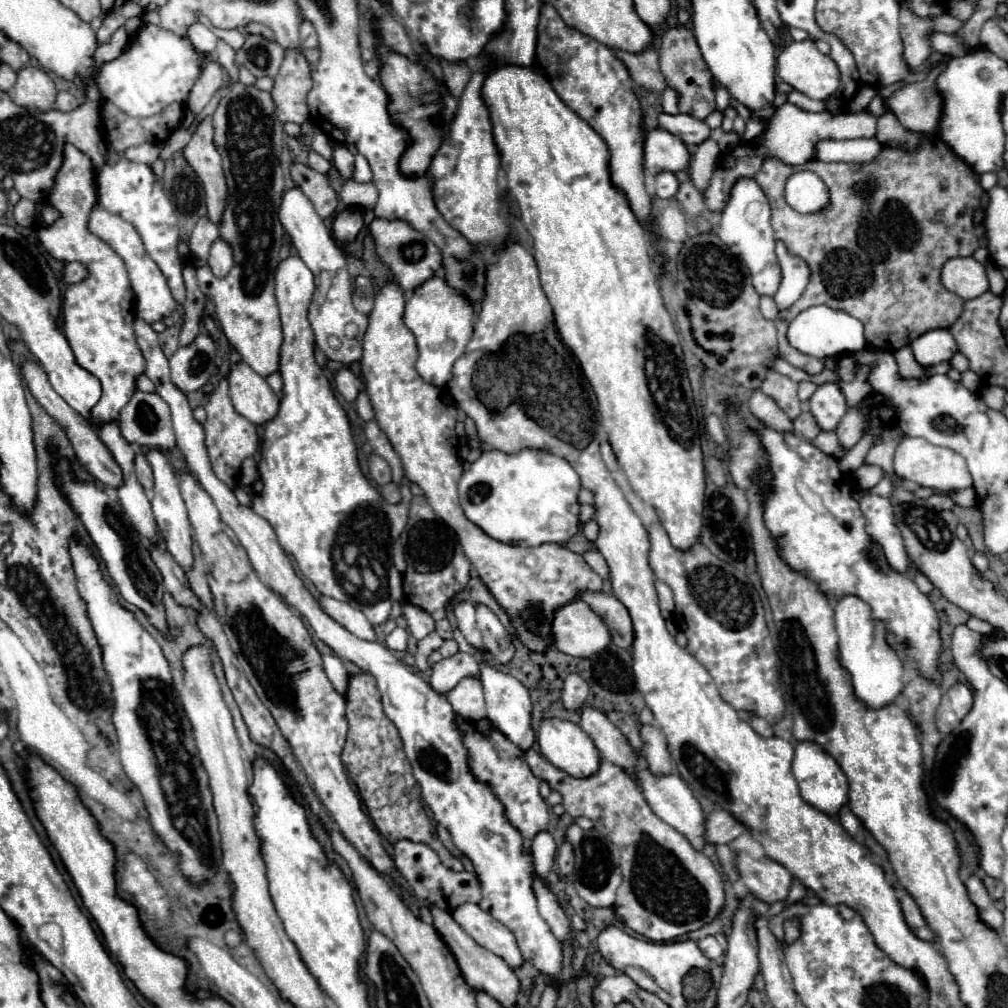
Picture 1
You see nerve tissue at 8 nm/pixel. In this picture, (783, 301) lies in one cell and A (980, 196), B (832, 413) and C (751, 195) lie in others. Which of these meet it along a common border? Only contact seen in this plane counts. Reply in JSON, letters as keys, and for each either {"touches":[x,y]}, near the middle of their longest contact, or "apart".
{"A":{"touches":[806,264]},"B":"apart","C":{"touches":[780,268]}}

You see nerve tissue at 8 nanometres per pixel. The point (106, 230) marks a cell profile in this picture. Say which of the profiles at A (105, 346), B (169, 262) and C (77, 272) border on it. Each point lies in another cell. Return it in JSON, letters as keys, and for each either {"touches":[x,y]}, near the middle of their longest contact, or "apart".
{"A":{"touches":[116,254]},"B":{"touches":[144,249]},"C":"apart"}

